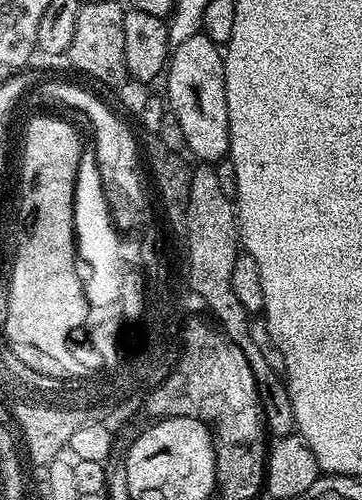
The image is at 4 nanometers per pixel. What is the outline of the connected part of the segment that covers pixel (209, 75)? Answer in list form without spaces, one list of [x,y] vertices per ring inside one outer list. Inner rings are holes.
[[[200,34],[174,45],[165,69],[166,103],[181,126],[186,151],[191,151],[199,162],[218,162],[231,151],[223,57],[220,45]]]

